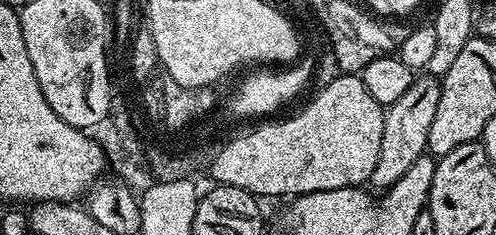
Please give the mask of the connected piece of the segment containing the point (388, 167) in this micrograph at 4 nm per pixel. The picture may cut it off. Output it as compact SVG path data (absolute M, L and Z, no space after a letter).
M432 75L418 76L411 87L407 87L407 92L385 109L383 143L379 143L379 163L375 163L375 171L371 171L368 179L368 184L374 185L374 190L390 189L408 171L411 163L415 163L415 159L426 156L429 147L427 134L431 132L431 123L435 119L435 107L439 107L440 90L438 78Z

